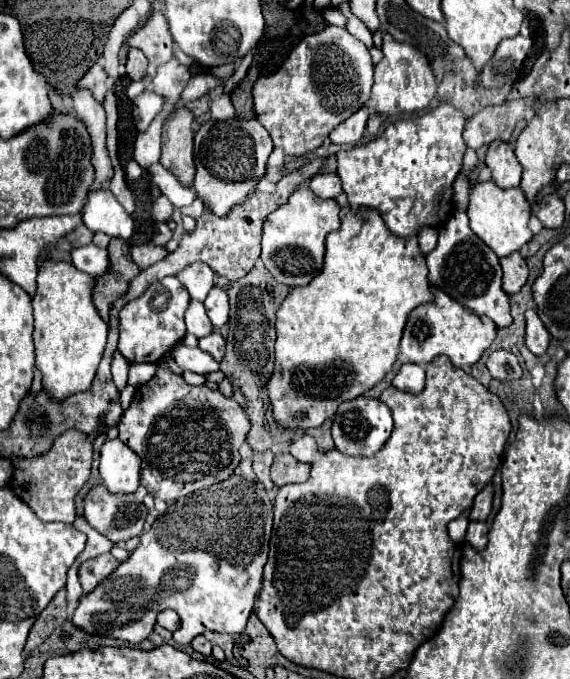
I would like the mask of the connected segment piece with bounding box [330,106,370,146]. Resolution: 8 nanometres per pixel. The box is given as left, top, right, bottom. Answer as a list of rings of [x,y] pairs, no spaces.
[[[362,106],[356,114],[352,114],[352,118],[346,118],[344,124],[340,124],[340,126],[336,126],[336,130],[332,130],[330,140],[340,146],[354,146],[364,134],[368,116],[370,116],[370,110],[366,106]]]

